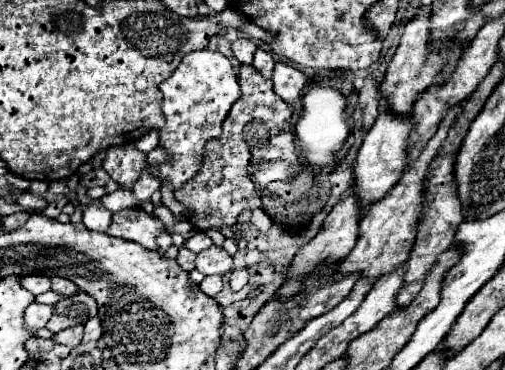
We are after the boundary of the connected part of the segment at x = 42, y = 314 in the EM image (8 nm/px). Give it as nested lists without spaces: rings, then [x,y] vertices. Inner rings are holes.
[[[31,303],[25,309],[25,329],[27,331],[39,331],[45,327],[45,323],[49,321],[49,317],[53,315],[53,305],[39,305],[39,303]]]

